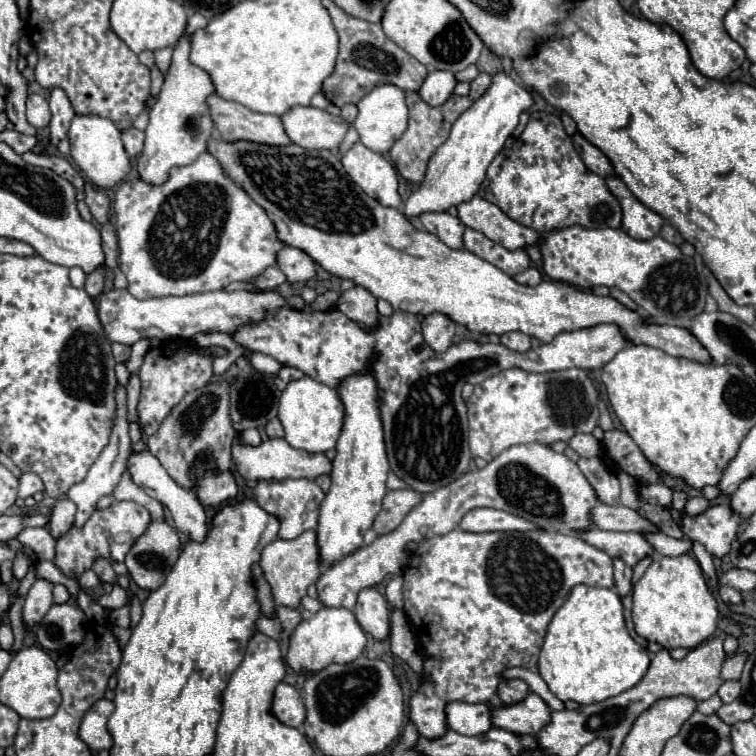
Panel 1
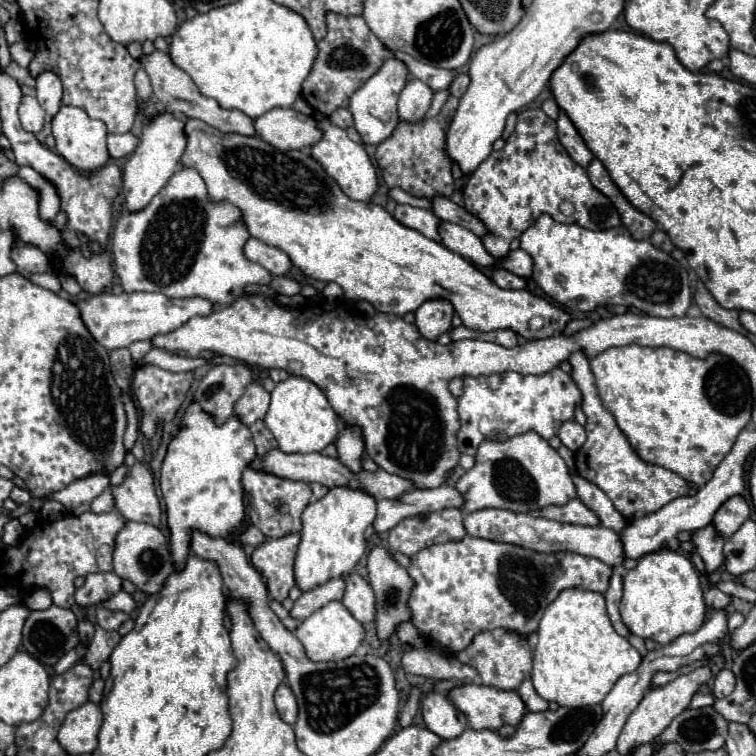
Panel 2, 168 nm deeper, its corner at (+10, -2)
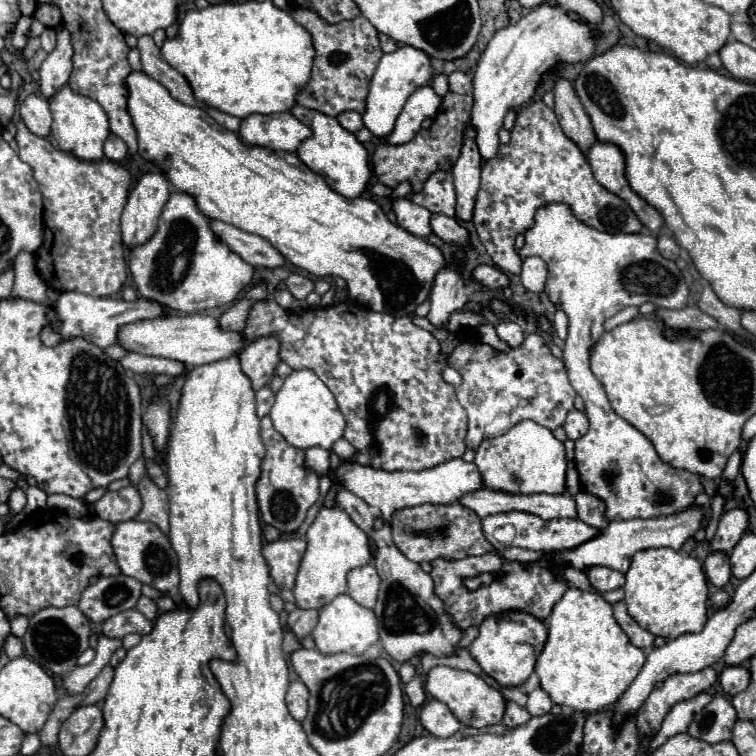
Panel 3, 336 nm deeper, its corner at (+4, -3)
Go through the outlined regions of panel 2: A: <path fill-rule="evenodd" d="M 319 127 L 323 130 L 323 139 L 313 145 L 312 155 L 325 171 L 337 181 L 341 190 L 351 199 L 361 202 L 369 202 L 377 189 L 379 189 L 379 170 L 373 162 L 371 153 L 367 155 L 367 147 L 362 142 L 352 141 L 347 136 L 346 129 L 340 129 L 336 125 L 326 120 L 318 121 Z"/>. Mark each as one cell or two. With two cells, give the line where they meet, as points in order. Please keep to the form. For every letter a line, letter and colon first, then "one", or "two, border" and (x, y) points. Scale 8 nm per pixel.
A: one

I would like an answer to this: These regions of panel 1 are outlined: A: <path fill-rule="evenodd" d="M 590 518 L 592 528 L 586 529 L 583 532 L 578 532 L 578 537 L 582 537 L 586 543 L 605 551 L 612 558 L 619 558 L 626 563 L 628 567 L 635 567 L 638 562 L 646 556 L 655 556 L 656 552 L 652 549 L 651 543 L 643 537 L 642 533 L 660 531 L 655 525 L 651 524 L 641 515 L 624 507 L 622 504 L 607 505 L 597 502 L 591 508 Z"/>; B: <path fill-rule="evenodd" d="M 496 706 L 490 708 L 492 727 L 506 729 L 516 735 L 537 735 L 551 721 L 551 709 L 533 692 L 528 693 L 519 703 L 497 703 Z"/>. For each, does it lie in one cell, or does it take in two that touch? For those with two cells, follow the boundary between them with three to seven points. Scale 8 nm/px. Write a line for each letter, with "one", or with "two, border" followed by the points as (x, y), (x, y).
A: two, border (592, 526), (594, 525), (604, 530), (637, 531), (641, 534)
B: one

